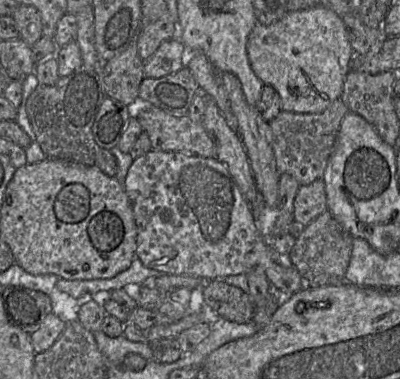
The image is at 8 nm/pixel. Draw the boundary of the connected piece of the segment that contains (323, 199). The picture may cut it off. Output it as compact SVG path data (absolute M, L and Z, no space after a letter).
M323 179L300 186L293 202L295 224L306 226L327 208L327 197Z

